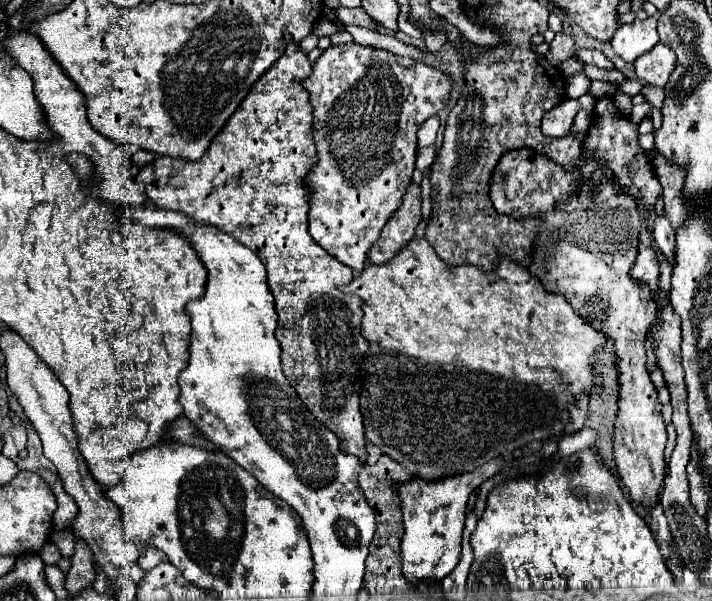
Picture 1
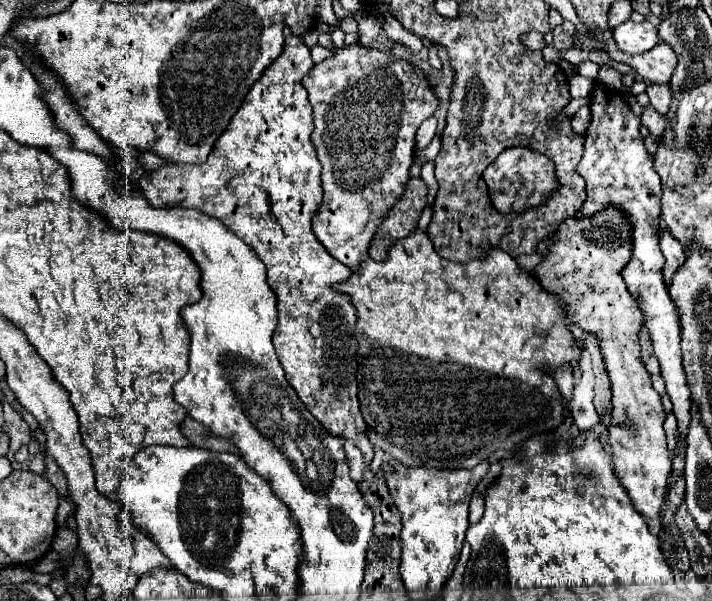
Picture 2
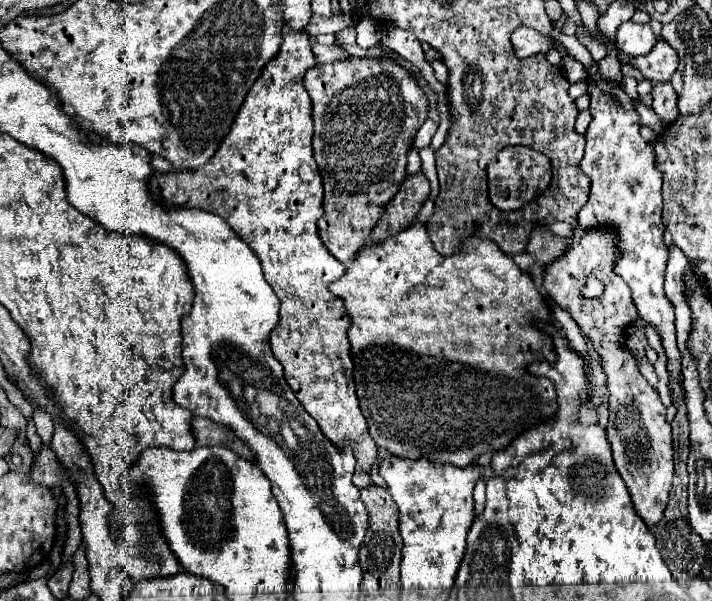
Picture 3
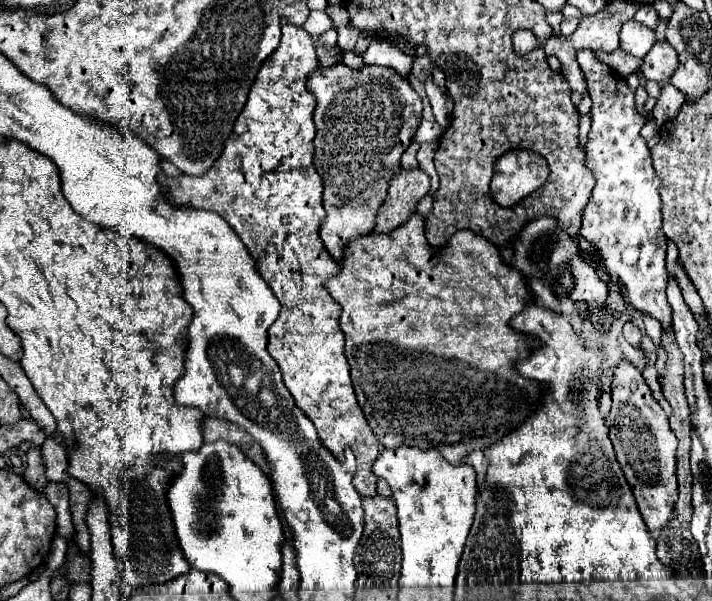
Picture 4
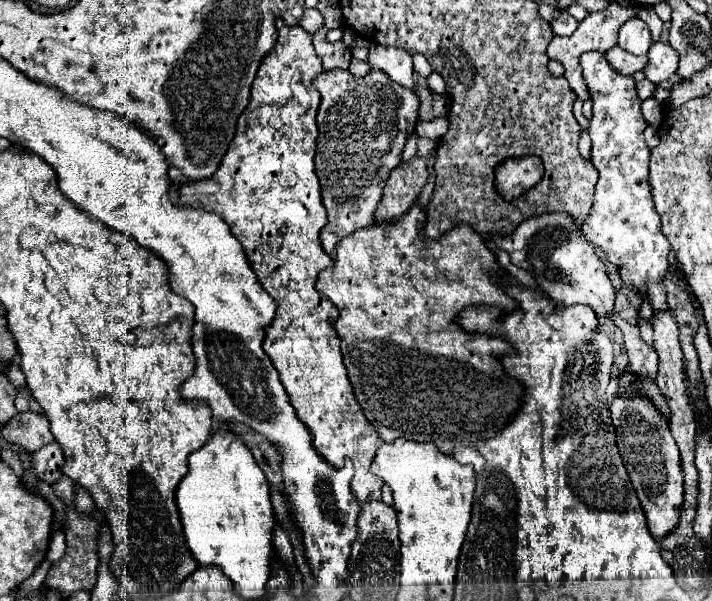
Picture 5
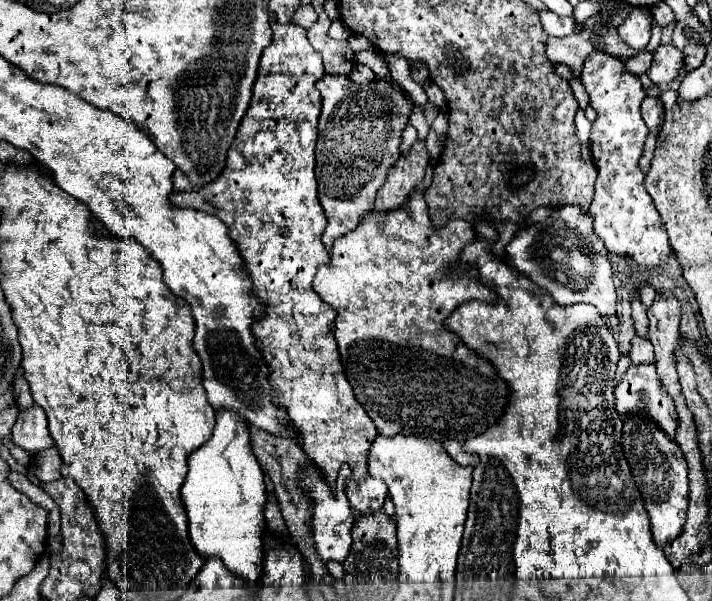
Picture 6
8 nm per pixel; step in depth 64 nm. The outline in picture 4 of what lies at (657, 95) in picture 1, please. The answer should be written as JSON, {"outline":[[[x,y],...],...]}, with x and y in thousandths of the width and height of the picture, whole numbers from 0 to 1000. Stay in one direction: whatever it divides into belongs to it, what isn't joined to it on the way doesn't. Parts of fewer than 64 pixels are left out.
{"outline":[[[935,140],[930,146],[930,156],[919,176],[919,200],[924,210],[930,210],[933,203],[938,203],[941,196],[947,196],[952,190],[952,180],[963,170],[963,156],[958,156],[952,146],[947,146],[944,140]]]}

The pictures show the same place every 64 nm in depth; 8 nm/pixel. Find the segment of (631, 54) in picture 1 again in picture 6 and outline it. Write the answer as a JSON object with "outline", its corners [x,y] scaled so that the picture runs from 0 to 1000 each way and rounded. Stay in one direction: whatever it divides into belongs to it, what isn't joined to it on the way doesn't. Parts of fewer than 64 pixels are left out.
{"outline":[[[890,13],[885,27],[879,27],[868,47],[874,67],[893,87],[907,83],[907,73],[913,70],[913,50],[916,50],[916,17],[913,13]]]}

